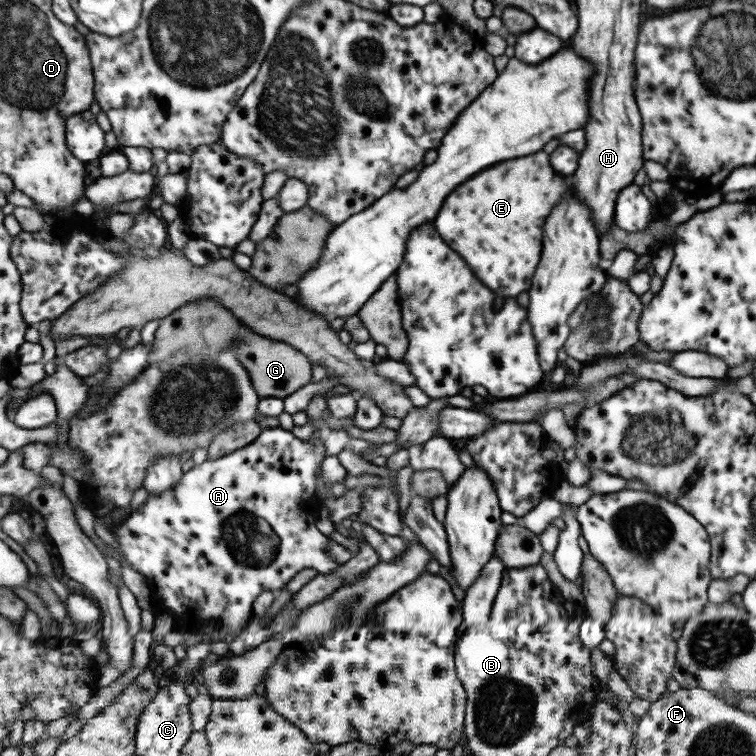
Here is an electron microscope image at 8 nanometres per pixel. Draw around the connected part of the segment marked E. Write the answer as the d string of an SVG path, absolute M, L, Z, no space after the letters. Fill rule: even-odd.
M547 152L531 154L491 166L461 184L449 194L434 222L449 246L477 270L477 276L499 298L516 297L532 287L533 274L541 262L543 226L567 190L569 182L553 170L551 156Z

